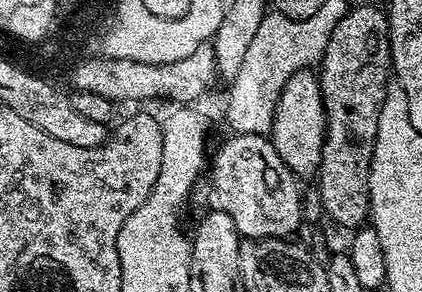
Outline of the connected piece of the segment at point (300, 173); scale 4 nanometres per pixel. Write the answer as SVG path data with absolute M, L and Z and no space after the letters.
M311 70L299 71L286 81L282 89L270 132L274 149L278 149L278 157L282 157L285 167L290 168L297 177L315 176L319 172L325 130L324 98L320 92L319 78Z

